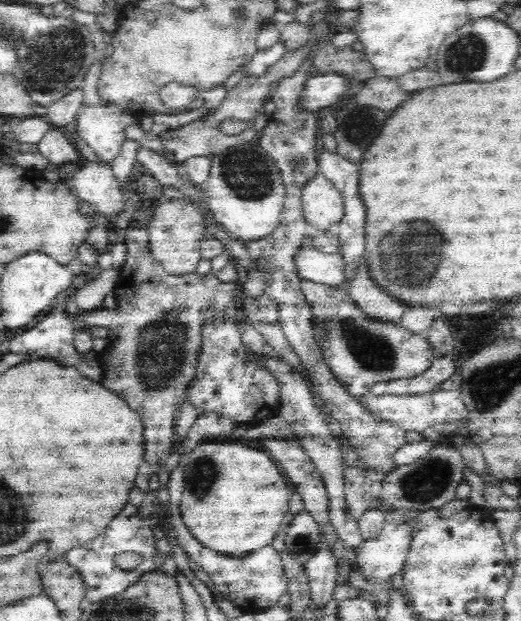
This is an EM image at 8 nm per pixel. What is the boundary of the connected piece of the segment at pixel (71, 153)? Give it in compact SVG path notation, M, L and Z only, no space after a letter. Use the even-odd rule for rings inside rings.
M51 127L45 137L37 143L36 148L49 161L47 170L57 172L65 180L88 161L79 154L71 140L54 127Z

